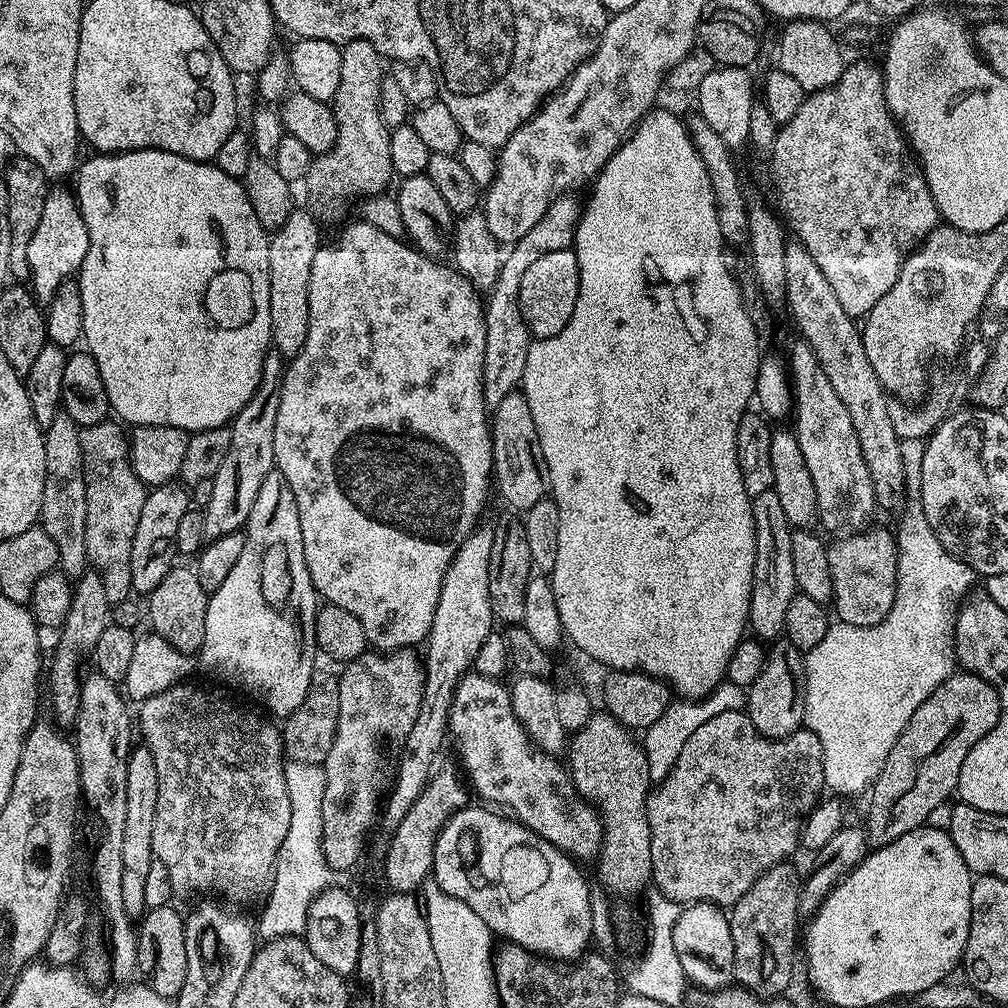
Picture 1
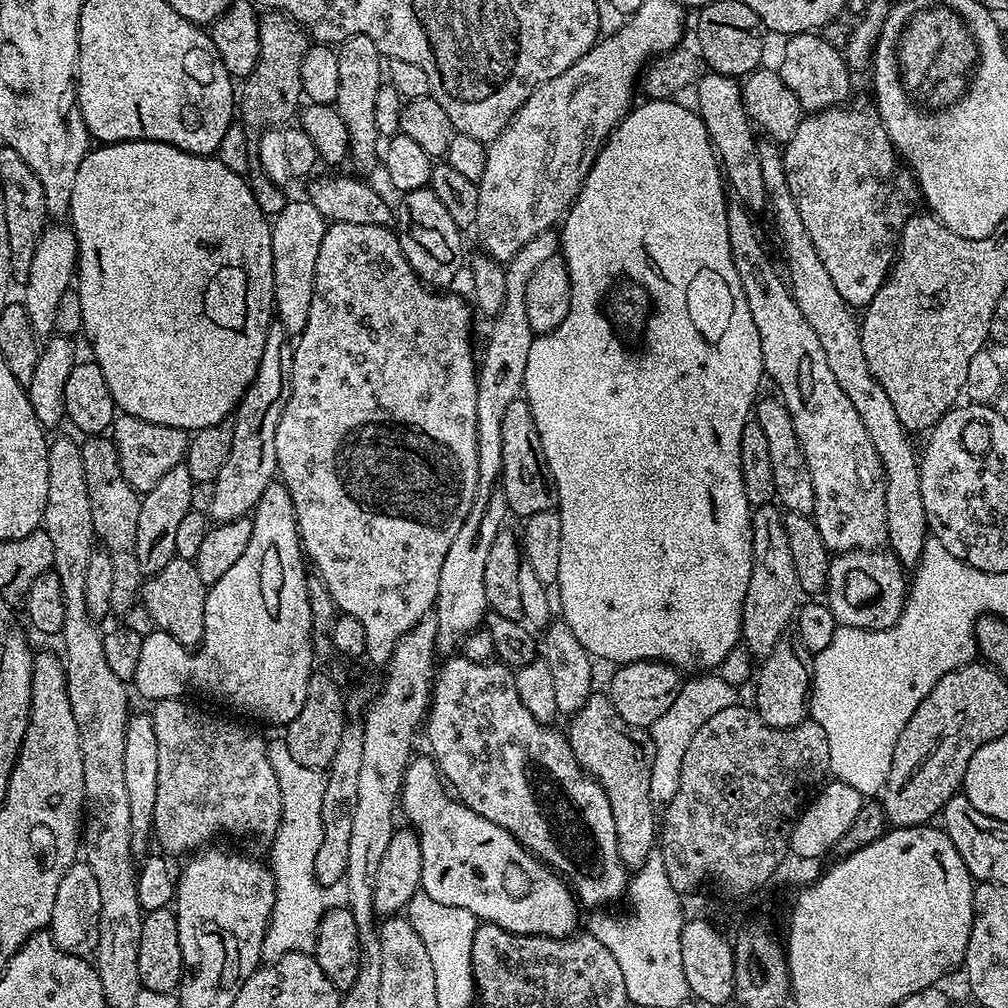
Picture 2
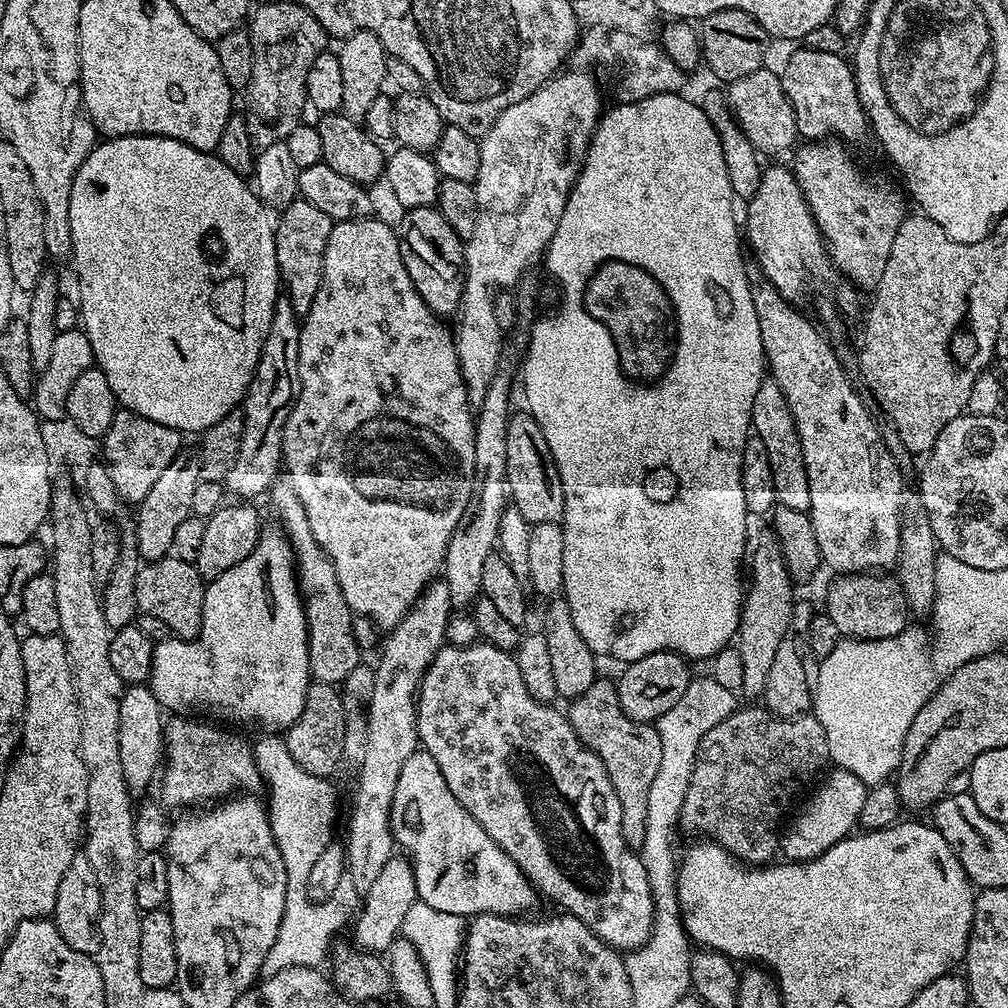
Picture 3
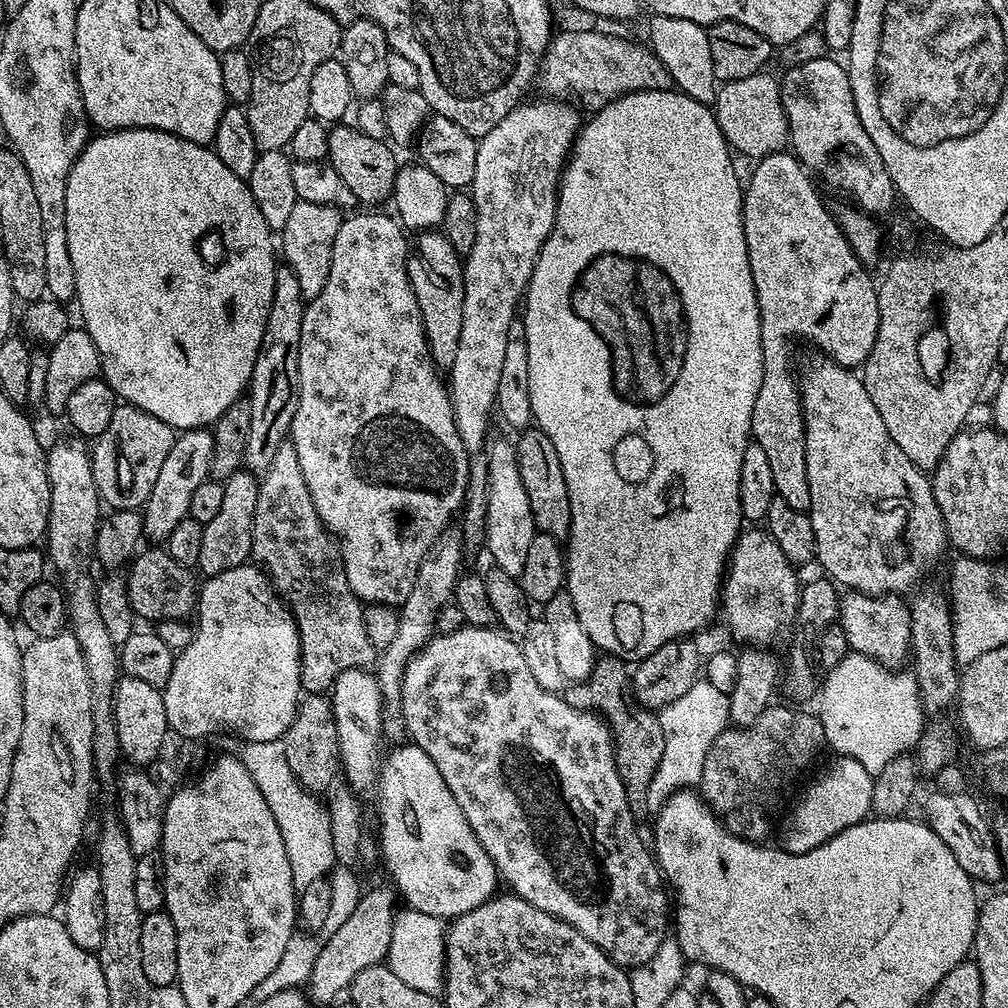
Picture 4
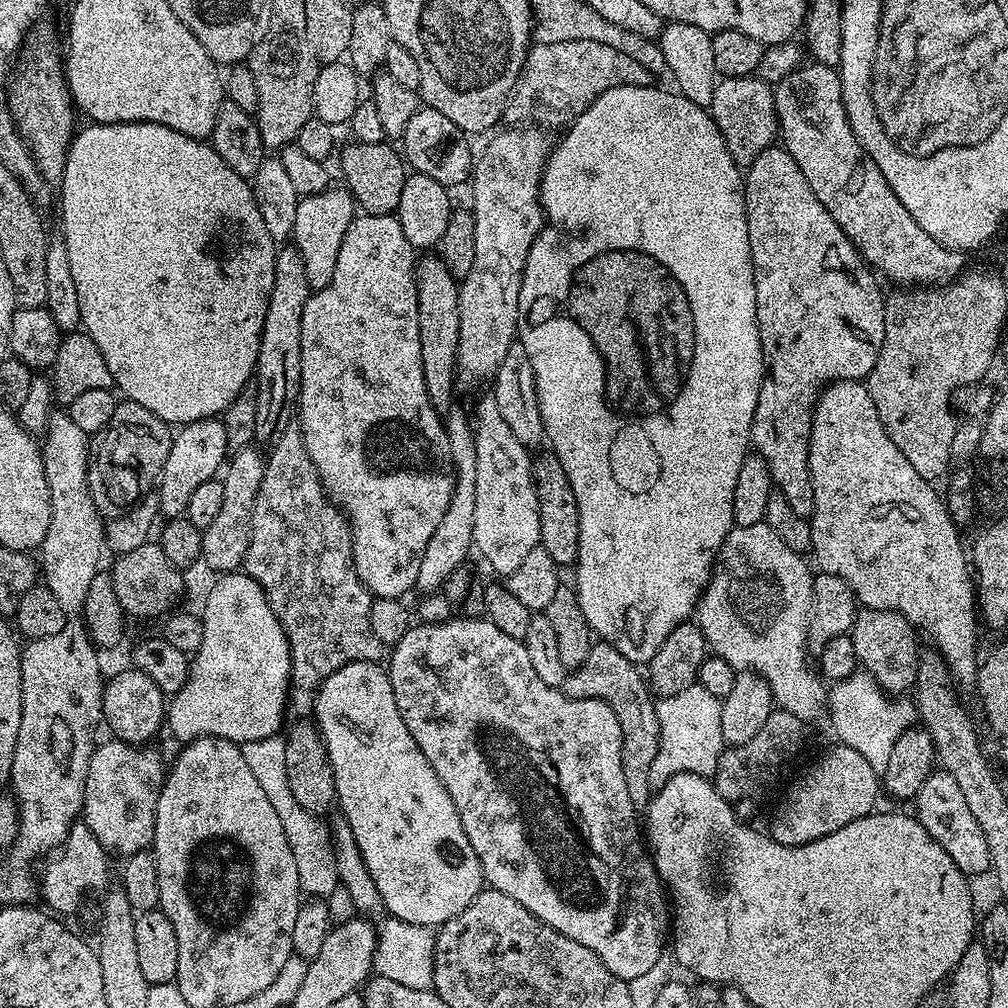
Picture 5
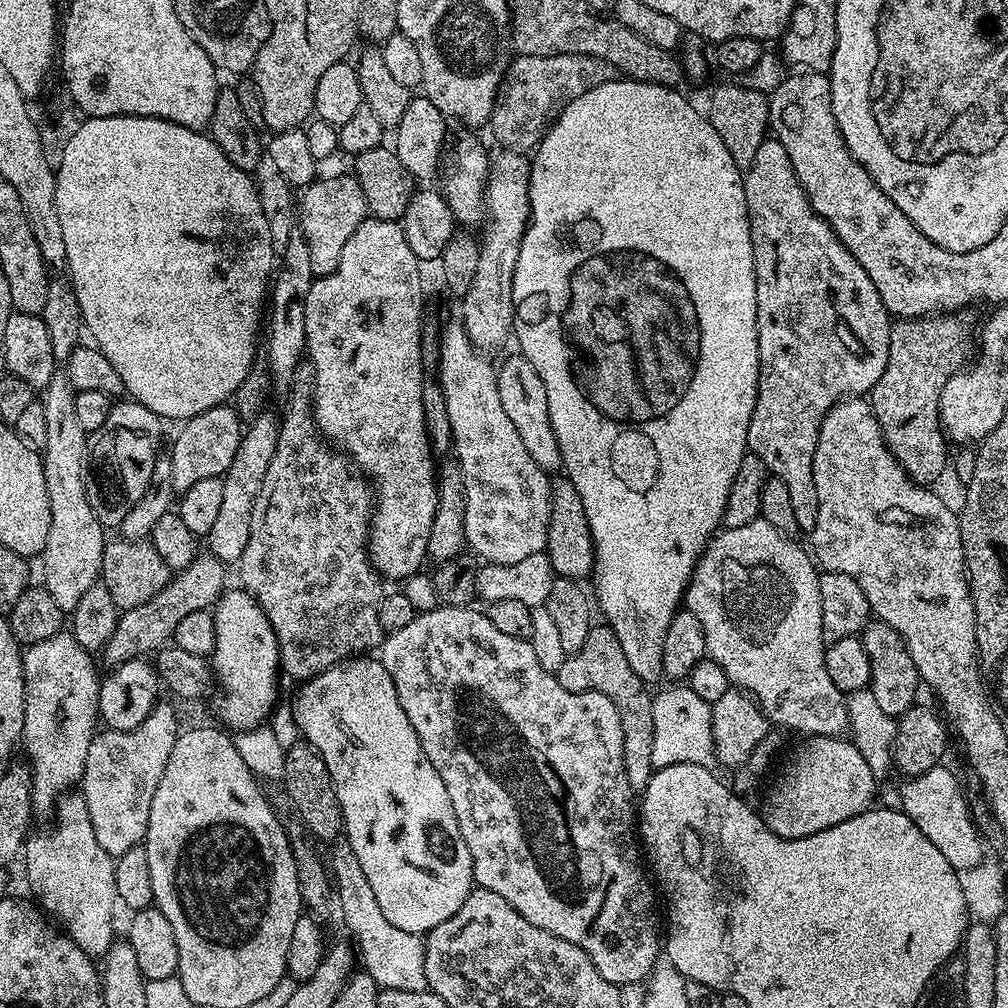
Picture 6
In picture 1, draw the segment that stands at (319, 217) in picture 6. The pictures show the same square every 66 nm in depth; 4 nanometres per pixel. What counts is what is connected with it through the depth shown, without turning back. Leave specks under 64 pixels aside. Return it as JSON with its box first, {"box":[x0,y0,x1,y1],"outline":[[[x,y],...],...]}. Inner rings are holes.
{"box":[270,210,321,357],"outline":[[[293,210],[280,228],[271,233],[270,250],[270,326],[272,345],[281,357],[297,356],[306,346],[308,311],[310,310],[310,266],[321,246],[321,225],[311,211]]]}

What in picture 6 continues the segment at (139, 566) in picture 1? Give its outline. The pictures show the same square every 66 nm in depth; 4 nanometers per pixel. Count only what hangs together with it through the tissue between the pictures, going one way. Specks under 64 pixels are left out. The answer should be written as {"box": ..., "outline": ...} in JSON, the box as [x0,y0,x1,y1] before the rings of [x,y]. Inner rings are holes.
{"box":[170,402,242,494],"outline":[[[225,402],[210,410],[202,410],[202,414],[183,421],[179,428],[180,433],[172,444],[172,475],[170,475],[172,490],[176,494],[190,490],[194,482],[202,482],[205,478],[221,478],[230,470],[234,454],[238,454],[242,421],[235,407]]]}

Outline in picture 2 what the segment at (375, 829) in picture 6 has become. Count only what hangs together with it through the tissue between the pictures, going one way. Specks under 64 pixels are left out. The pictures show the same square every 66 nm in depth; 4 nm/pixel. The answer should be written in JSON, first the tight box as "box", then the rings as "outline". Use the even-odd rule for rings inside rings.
{"box":[399,755,581,940],"outline":[[[417,755],[408,763],[408,769],[404,775],[404,789],[400,792],[399,807],[402,809],[403,815],[405,812],[405,814],[412,819],[412,821],[410,821],[411,827],[418,831],[420,838],[420,845],[422,846],[422,882],[420,886],[423,892],[430,894],[430,898],[434,898],[436,902],[442,902],[442,906],[462,906],[462,910],[470,910],[470,914],[474,914],[477,921],[486,924],[497,924],[498,926],[502,926],[502,930],[510,930],[514,934],[549,936],[550,938],[558,938],[559,940],[564,939],[565,936],[573,935],[573,933],[577,931],[576,923],[580,920],[581,909],[578,907],[576,897],[572,895],[572,889],[569,888],[567,880],[565,880],[559,872],[552,871],[548,865],[536,859],[536,857],[533,856],[523,844],[519,844],[505,828],[498,826],[494,822],[490,822],[486,818],[482,818],[478,814],[474,814],[474,810],[470,810],[464,804],[461,804],[459,799],[451,798],[452,800],[448,800],[449,793],[446,791],[446,788],[446,793],[444,793],[443,787],[445,788],[445,785],[438,775],[436,761],[432,759],[431,755]]]}

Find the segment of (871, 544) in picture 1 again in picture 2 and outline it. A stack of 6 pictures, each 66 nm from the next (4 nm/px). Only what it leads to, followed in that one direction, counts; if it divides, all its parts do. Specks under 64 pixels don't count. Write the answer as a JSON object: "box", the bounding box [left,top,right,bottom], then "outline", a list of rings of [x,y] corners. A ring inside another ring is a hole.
{"box":[826,550,906,631],"outline":[[[854,550],[841,552],[829,559],[826,603],[837,625],[866,631],[894,627],[903,612],[905,599],[906,569],[891,550]]]}

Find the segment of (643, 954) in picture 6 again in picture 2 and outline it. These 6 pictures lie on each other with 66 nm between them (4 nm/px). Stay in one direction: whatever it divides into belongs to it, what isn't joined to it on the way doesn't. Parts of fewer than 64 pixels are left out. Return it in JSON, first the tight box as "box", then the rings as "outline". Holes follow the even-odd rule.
{"box":[426,654,630,910],"outline":[[[456,654],[451,658],[445,659],[439,665],[438,671],[434,676],[432,698],[426,717],[426,732],[427,728],[428,744],[432,747],[430,755],[436,761],[439,775],[447,781],[450,788],[450,783],[452,783],[453,789],[451,788],[451,791],[455,793],[460,803],[470,810],[474,810],[474,814],[478,814],[482,818],[486,818],[490,822],[494,822],[498,826],[505,828],[536,859],[548,865],[552,871],[559,872],[567,880],[569,888],[572,889],[572,895],[576,897],[577,901],[585,909],[587,909],[586,907],[590,908],[588,910],[603,909],[605,906],[608,906],[604,904],[612,904],[619,896],[621,899],[627,893],[630,872],[618,854],[618,834],[614,826],[614,810],[610,806],[610,798],[606,798],[606,790],[602,790],[600,783],[585,772],[584,767],[578,762],[578,758],[574,758],[574,750],[570,750],[570,742],[567,735],[561,729],[559,732],[556,726],[540,724],[538,718],[534,718],[534,714],[530,714],[530,710],[526,710],[526,706],[522,706],[522,698],[518,698],[518,690],[516,689],[516,674],[509,665],[503,662],[483,664],[482,662],[467,660],[463,654]]]}

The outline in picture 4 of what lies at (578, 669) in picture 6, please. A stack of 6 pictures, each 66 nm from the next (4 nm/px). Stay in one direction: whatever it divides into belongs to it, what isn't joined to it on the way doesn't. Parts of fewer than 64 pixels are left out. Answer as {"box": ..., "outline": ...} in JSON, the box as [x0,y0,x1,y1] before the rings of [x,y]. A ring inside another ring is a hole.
{"box":[562,654,664,806],"outline":[[[607,654],[596,661],[596,668],[585,680],[577,680],[565,687],[562,695],[570,706],[586,708],[603,716],[608,729],[612,732],[612,744],[616,748],[616,765],[622,778],[622,786],[626,790],[628,800],[633,806],[647,801],[650,790],[650,778],[654,778],[654,770],[658,770],[658,762],[662,762],[664,735],[659,715],[655,711],[637,706],[630,702],[630,672],[625,661]]]}

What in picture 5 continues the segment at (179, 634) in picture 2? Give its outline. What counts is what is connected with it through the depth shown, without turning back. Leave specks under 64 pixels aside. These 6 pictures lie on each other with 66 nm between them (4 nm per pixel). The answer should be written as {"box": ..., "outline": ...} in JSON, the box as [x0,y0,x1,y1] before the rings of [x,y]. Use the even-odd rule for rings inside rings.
{"box":[110,542,185,617],"outline":[[[149,542],[138,546],[138,550],[119,553],[110,567],[114,582],[114,592],[122,610],[129,616],[163,617],[177,607],[176,599],[184,592],[185,573],[171,564],[163,553],[159,542]]]}

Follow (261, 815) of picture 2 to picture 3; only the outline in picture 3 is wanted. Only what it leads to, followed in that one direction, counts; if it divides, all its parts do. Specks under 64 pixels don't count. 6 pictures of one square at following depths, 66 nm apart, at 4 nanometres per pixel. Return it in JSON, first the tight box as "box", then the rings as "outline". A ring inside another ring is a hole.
{"box":[160,718,261,810],"outline":[[[172,718],[167,721],[164,729],[164,754],[166,759],[162,764],[162,779],[160,796],[172,808],[188,810],[193,806],[208,806],[219,802],[241,790],[252,790],[255,784],[261,783],[259,770],[256,768],[253,756],[253,745],[232,732],[223,732],[212,724],[199,724],[192,718]]]}

